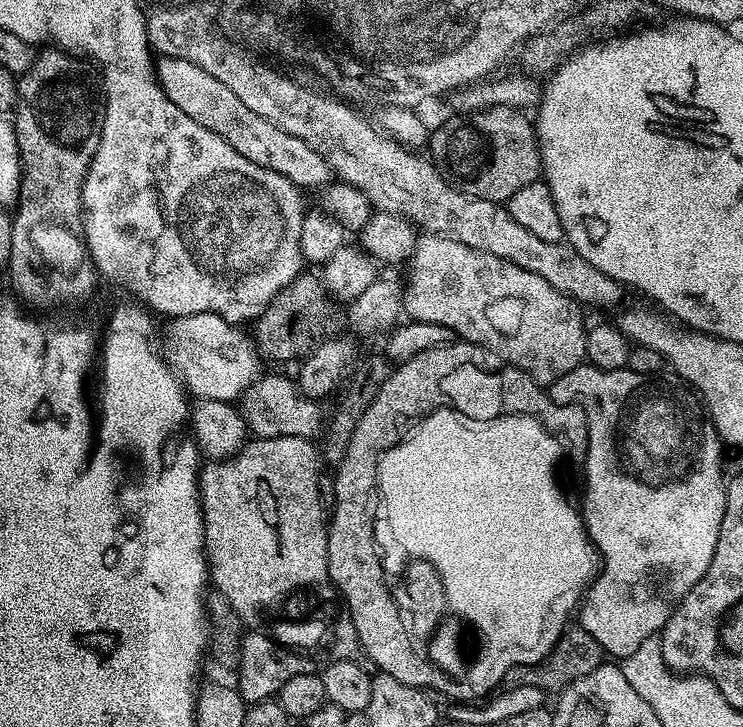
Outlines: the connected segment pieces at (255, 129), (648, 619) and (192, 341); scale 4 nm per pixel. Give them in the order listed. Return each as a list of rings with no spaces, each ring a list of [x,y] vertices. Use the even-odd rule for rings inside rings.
[[[171,54],[165,55],[164,60],[155,65],[154,71],[158,77],[160,89],[198,126],[206,126],[206,130],[214,130],[218,138],[230,142],[242,158],[250,158],[258,166],[266,170],[274,170],[274,174],[282,174],[291,184],[296,185],[301,190],[316,188],[320,190],[333,179],[332,167],[322,158],[322,154],[317,154],[311,146],[306,146],[302,138],[294,138],[294,134],[286,134],[286,130],[278,130],[274,122],[266,122],[254,110],[250,110],[241,102],[234,90],[229,90],[227,86],[222,86],[214,74],[206,74],[202,66],[194,62],[181,60],[179,56]]]
[[[587,362],[580,364],[574,370],[570,370],[570,374],[562,374],[562,378],[558,378],[554,383],[547,385],[546,391],[552,397],[552,401],[556,404],[579,404],[584,408],[586,414],[586,422],[588,423],[588,455],[584,458],[582,465],[582,472],[588,475],[588,489],[584,492],[584,508],[582,504],[582,519],[584,522],[584,531],[587,539],[591,540],[596,551],[600,553],[602,567],[599,569],[598,578],[593,580],[590,587],[583,593],[582,603],[578,608],[578,616],[580,612],[580,620],[578,620],[579,627],[585,628],[590,634],[590,638],[594,638],[594,642],[598,642],[598,646],[609,657],[623,658],[634,654],[634,650],[638,650],[638,646],[642,646],[642,642],[646,642],[646,638],[656,636],[660,629],[664,627],[664,623],[670,618],[672,611],[680,605],[680,599],[695,586],[698,578],[702,578],[702,574],[706,574],[706,570],[710,566],[710,558],[714,558],[714,550],[718,546],[718,530],[722,526],[722,514],[726,510],[726,494],[724,493],[726,487],[726,475],[724,476],[724,464],[720,461],[720,448],[722,449],[722,441],[716,433],[716,427],[712,424],[711,419],[706,415],[705,409],[702,407],[702,400],[695,391],[689,390],[687,387],[679,386],[675,388],[672,384],[659,384],[659,379],[648,378],[637,372],[632,372],[627,368],[619,368],[618,370],[602,370],[595,368],[594,365]]]
[[[218,313],[178,316],[169,324],[166,359],[193,397],[236,402],[261,375],[262,357],[255,339]]]

